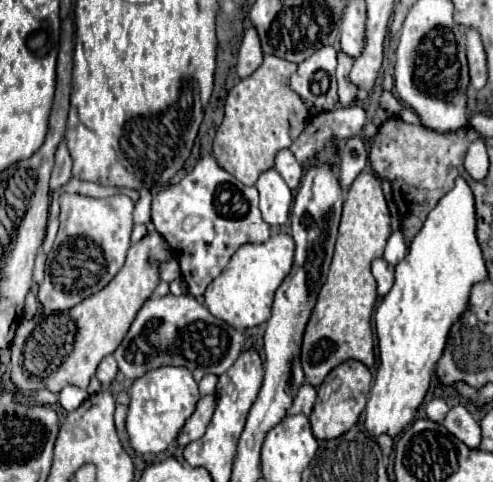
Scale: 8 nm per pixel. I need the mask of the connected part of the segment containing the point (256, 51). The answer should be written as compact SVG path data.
M249 27L245 31L241 49L239 49L239 63L237 63L237 75L241 79L249 77L259 65L261 65L263 53L261 53L261 41L257 39L257 31L253 31L253 27Z

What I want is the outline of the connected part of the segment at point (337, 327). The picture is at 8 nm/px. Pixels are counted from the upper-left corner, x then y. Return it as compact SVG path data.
M363 171L347 191L331 269L305 327L301 345L301 367L305 371L303 383L319 387L333 367L349 359L357 359L367 367L375 363L371 313L377 301L377 285L371 275L371 261L383 255L387 237L391 235L389 221L391 215L379 179L373 173Z

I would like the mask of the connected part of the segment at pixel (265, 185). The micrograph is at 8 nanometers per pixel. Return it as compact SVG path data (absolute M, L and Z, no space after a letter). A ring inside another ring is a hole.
M275 169L265 171L255 183L255 187L259 189L259 197L261 197L259 207L263 219L271 227L281 227L289 219L289 207L293 201L291 189Z

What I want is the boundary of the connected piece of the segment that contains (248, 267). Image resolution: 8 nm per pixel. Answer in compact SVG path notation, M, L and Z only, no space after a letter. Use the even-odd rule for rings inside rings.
M275 233L265 243L241 245L231 257L229 265L207 287L203 295L209 313L229 323L237 331L257 327L259 323L267 321L271 315L273 295L293 265L293 249L293 237L287 233Z

